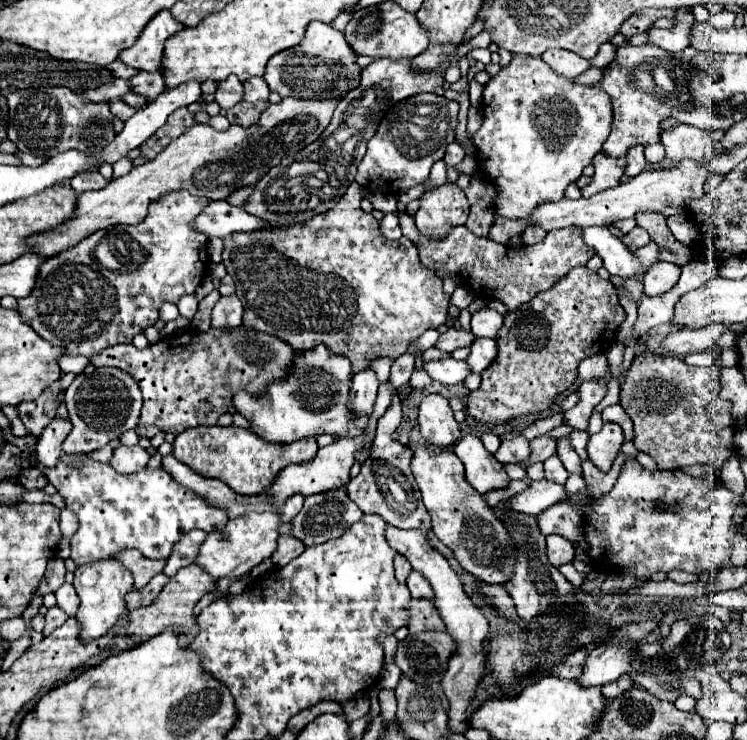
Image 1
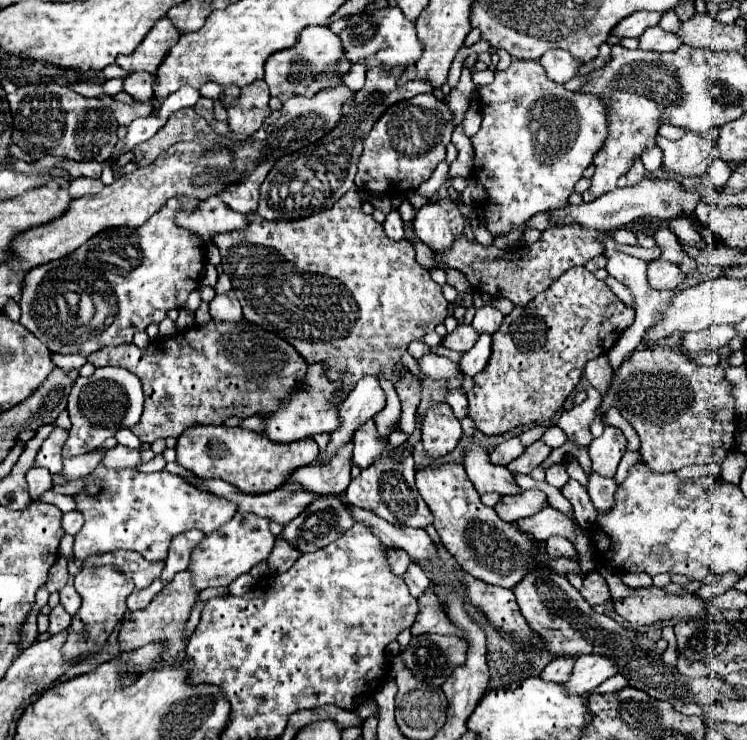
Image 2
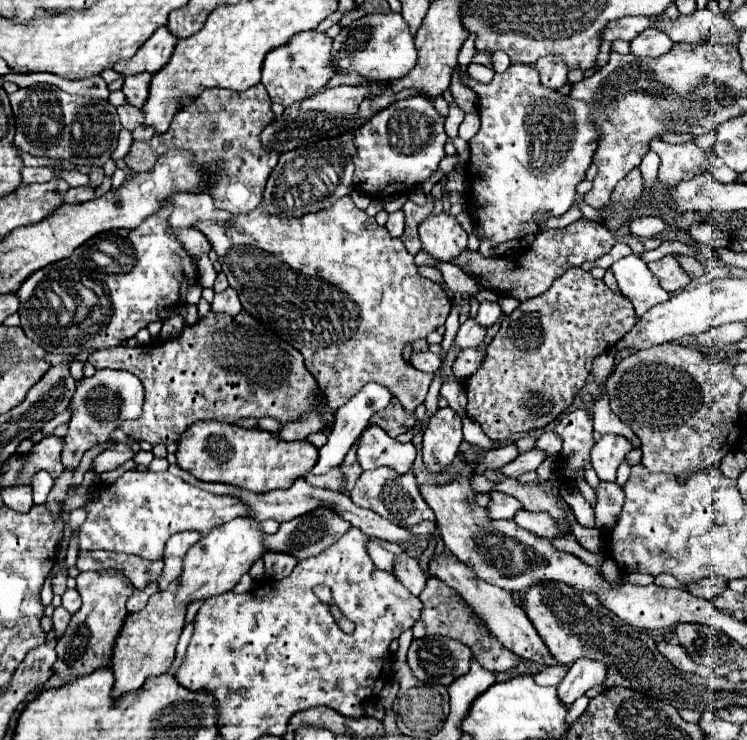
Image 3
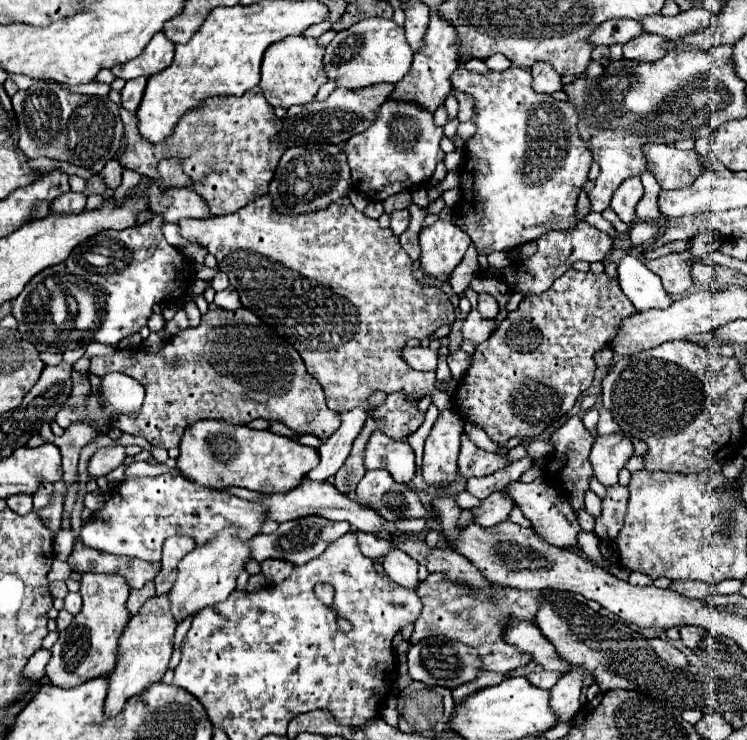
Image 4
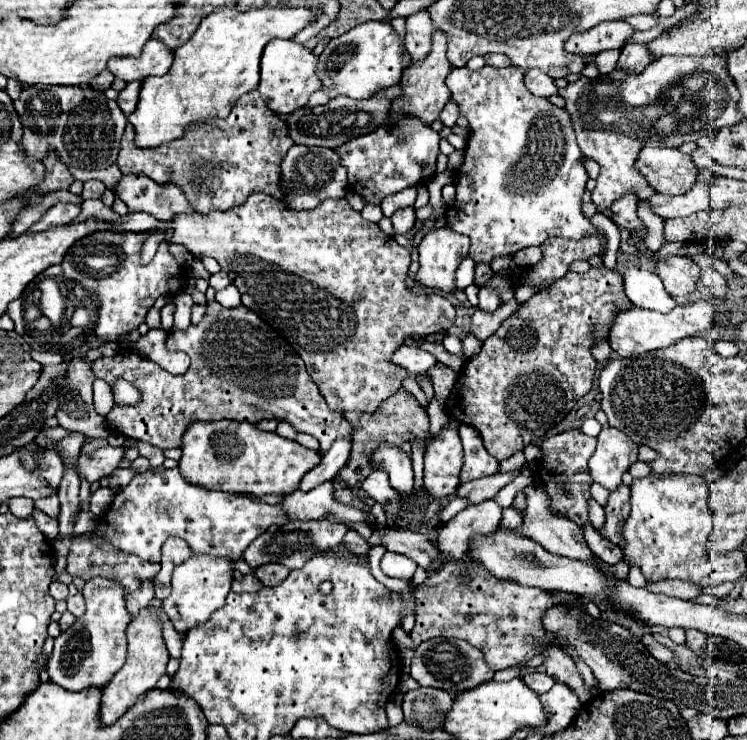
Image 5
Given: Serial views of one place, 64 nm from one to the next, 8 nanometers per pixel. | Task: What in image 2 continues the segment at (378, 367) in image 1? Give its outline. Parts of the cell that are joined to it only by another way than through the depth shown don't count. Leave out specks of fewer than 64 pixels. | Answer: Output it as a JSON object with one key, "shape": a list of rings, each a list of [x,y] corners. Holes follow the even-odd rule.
{"shape":[[[378,376],[378,380],[380,380],[380,386],[386,392],[386,406],[374,416],[374,422],[376,422],[380,438],[388,440],[392,428],[396,428],[398,422],[400,422],[402,406],[400,406],[400,398],[398,398],[398,394],[394,390],[394,384],[388,378],[384,378],[384,376]],[[384,454],[372,466],[364,468],[358,478],[350,482],[344,496],[352,506],[364,508],[374,512],[376,516],[388,520],[394,526],[412,526],[412,528],[426,528],[432,524],[432,514],[424,504],[416,484],[414,484],[414,460],[410,454],[404,458],[394,458],[392,454]]]}

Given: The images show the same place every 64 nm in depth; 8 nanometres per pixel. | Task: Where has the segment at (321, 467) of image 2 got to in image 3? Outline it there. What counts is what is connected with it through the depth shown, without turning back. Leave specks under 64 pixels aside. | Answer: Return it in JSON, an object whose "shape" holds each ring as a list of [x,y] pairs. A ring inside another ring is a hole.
{"shape":[[[340,464],[340,466],[334,466],[330,472],[326,472],[326,474],[320,474],[320,476],[316,476],[316,474],[312,474],[312,472],[308,472],[306,476],[302,476],[308,484],[312,484],[312,486],[316,486],[316,488],[328,488],[328,490],[336,490],[336,492],[346,492],[342,486],[344,486],[344,482],[346,482],[346,478],[344,478],[344,464]]]}

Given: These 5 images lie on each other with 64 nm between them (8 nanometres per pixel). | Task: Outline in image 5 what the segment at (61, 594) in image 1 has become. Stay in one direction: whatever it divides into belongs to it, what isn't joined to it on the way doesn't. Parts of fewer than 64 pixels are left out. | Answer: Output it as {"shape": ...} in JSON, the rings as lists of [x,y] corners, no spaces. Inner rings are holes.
{"shape":[[[80,592],[74,594],[74,596],[68,596],[66,602],[68,602],[68,612],[72,612],[74,616],[82,616],[84,614],[84,598],[82,598]]]}

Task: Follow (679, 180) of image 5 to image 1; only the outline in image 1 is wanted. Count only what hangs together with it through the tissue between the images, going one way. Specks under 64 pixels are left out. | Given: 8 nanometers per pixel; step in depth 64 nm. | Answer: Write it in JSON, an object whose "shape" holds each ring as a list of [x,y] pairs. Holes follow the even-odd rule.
{"shape":[[[676,122],[670,130],[664,130],[660,142],[666,148],[666,164],[678,164],[680,158],[694,158],[708,162],[712,156],[722,152],[724,130],[702,130],[690,124]]]}

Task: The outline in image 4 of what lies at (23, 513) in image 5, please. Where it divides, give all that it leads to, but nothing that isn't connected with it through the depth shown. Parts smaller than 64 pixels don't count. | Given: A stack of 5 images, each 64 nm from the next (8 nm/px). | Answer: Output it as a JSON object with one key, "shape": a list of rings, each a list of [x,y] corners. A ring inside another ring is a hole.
{"shape":[[[16,494],[16,496],[8,496],[6,498],[8,508],[14,510],[16,514],[28,514],[32,510],[32,496],[30,494]]]}

